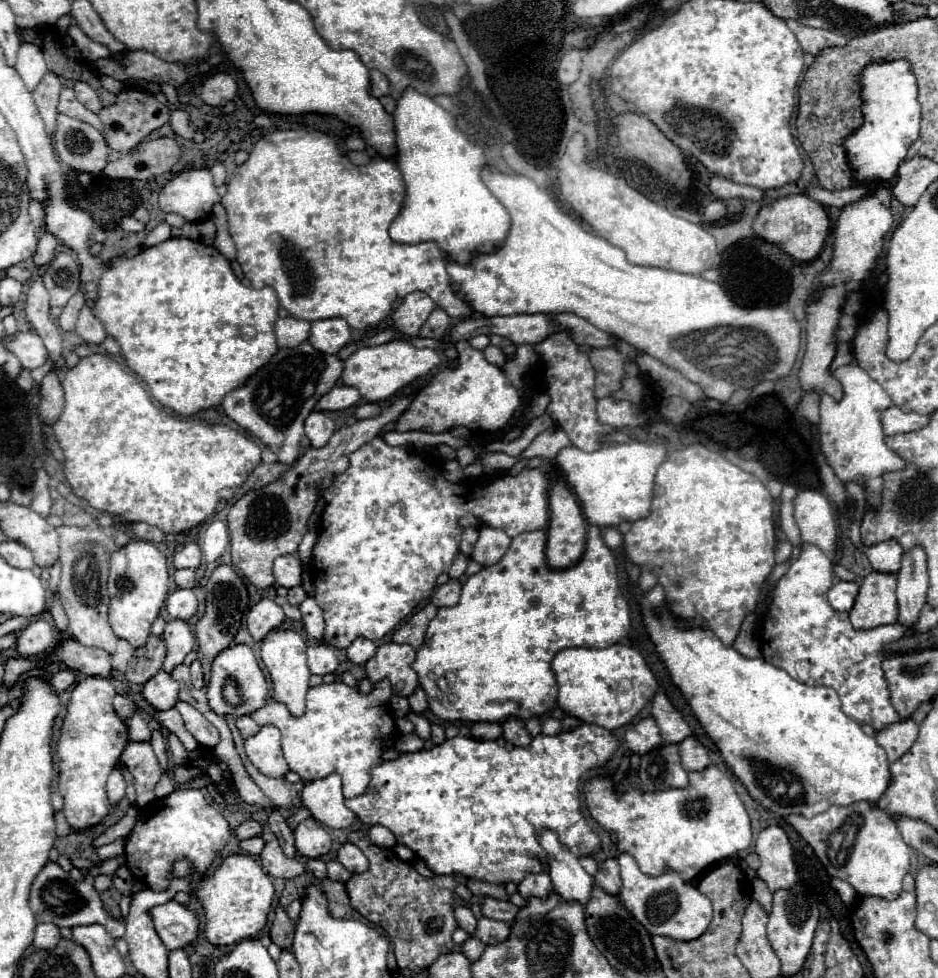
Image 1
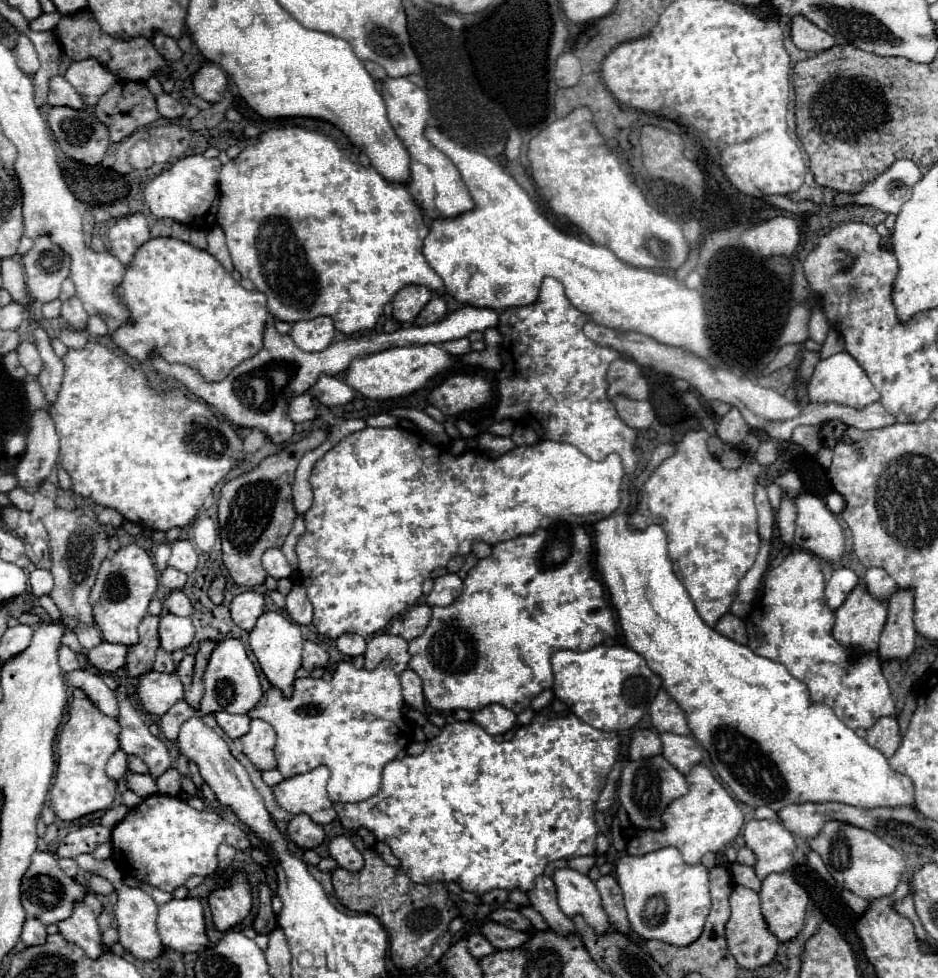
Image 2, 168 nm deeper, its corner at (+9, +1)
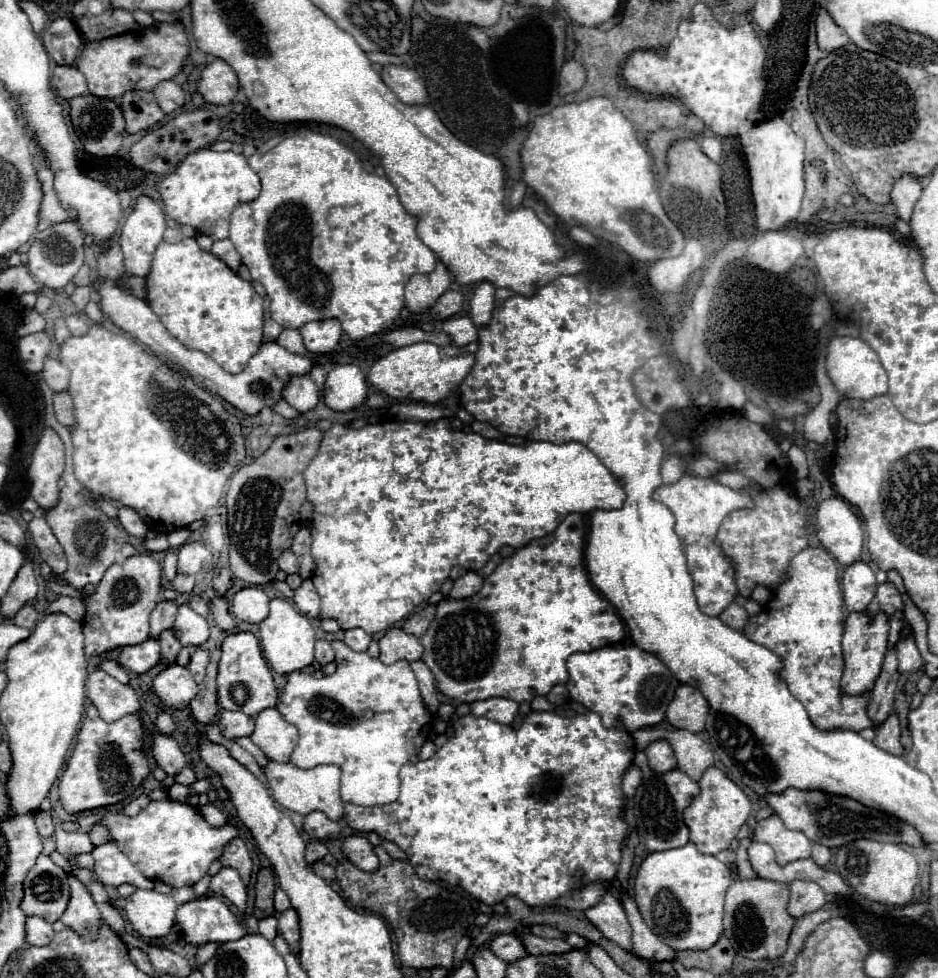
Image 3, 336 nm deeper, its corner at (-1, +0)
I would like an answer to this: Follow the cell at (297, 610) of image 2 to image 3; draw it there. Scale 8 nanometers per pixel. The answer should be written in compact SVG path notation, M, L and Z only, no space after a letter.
M308 578L302 582L302 586L296 590L296 594L292 598L294 604L298 606L298 610L302 614L306 614L308 618L318 618L318 614L320 614L320 596L314 590L316 588L314 588L312 580Z

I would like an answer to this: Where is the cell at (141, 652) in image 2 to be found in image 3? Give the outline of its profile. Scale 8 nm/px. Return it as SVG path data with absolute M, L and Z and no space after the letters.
M160 600L150 616L150 636L158 638L162 630L168 630L174 626L178 604L174 600Z

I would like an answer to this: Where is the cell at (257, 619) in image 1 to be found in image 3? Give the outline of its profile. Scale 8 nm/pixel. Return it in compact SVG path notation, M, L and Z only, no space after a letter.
M258 586L242 588L232 598L232 612L238 620L260 624L268 616L268 596Z

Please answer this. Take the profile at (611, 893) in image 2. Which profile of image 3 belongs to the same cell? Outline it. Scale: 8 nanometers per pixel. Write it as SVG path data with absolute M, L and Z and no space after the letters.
M622 892L622 906L624 906L626 914L628 914L628 920L630 920L632 932L634 932L632 934L632 942L634 942L634 950L632 952L636 956L640 956L642 960L652 960L652 962L660 962L660 960L668 960L670 962L670 960L674 960L676 952L670 946L662 944L654 936L654 932L642 920L636 902L626 892Z

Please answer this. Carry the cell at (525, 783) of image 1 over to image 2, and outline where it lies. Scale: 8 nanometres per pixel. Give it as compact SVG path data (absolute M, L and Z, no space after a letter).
M538 715L538 717L534 717L534 721L530 725L518 727L518 731L514 733L514 737L510 741L500 741L500 743L474 721L452 723L452 725L446 725L438 737L428 741L426 751L422 755L406 755L404 759L390 761L382 771L384 781L382 781L378 795L374 795L366 801L360 801L360 803L342 803L342 805L336 805L334 809L336 809L338 819L342 821L344 827L348 827L348 829L366 827L376 835L378 841L390 845L392 853L400 859L402 871L406 871L406 875L410 875L410 879L414 879L414 883L458 881L464 891L478 893L478 895L482 895L490 889L496 889L496 887L506 889L506 891L508 889L528 891L534 887L534 879L544 873L544 867L550 861L572 859L572 857L580 857L580 855L594 855L596 835L598 835L598 829L594 823L594 805L606 785L606 777L612 771L616 757L618 757L618 745L620 745L618 733L594 729L588 723L584 723L582 719L578 719L576 715L568 715L568 717L560 717L560 719L546 719L546 717Z

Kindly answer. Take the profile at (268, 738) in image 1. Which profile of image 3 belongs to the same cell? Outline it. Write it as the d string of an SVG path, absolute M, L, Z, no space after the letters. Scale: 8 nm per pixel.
M266 708L256 716L256 728L250 738L270 760L288 762L298 740L298 730L276 708Z

